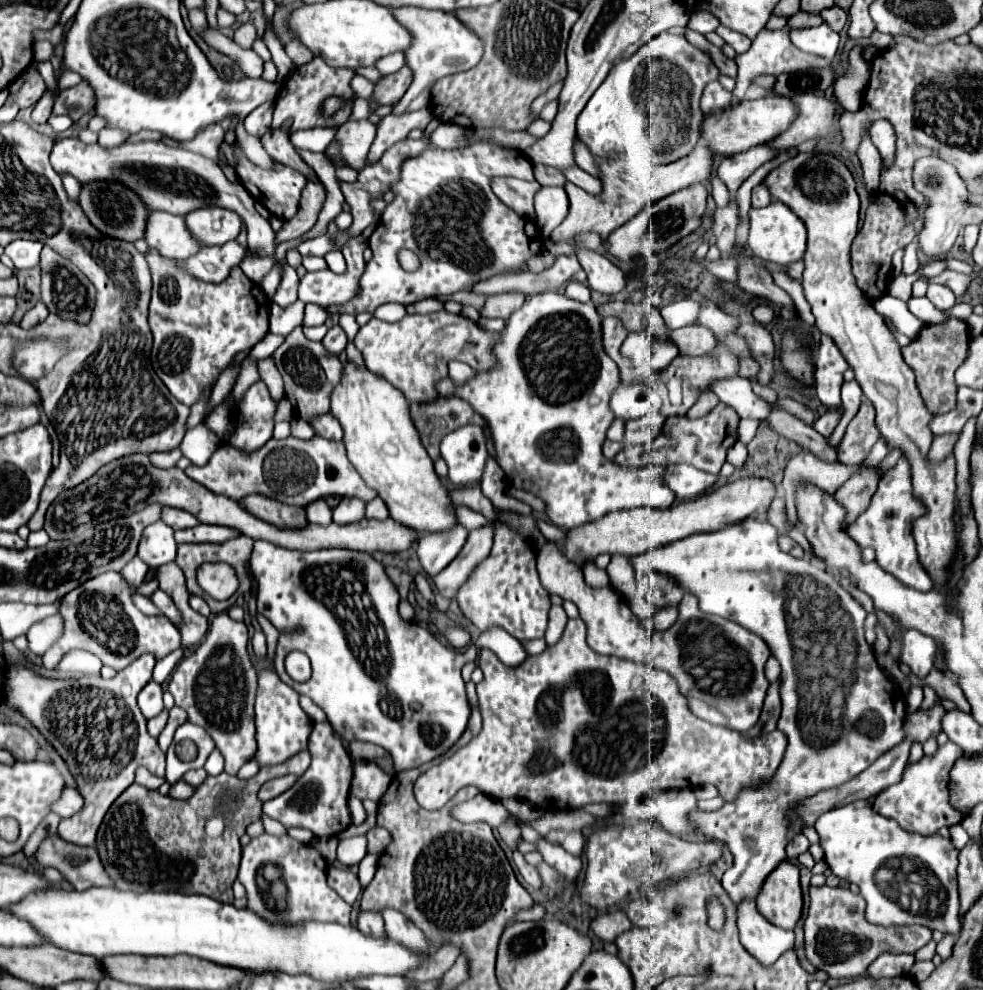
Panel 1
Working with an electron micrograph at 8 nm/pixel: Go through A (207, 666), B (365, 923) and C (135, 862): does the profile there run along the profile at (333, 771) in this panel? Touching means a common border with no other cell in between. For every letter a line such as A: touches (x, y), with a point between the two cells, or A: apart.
A: apart
B: apart
C: touches (309, 764)

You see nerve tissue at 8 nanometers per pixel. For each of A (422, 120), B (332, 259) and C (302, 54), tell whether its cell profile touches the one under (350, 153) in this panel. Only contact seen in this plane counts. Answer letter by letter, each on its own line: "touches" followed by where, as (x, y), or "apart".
A: touches (371, 144)
B: apart
C: apart

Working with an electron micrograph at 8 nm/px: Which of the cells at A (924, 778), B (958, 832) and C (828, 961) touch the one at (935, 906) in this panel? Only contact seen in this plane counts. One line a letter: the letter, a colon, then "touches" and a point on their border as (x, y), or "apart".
A: touches (899, 824)
B: touches (953, 844)
C: touches (889, 926)

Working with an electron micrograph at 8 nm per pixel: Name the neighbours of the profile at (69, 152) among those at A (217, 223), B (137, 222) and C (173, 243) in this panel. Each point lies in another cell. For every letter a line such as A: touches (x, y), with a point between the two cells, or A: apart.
A: touches (219, 207)
B: touches (125, 185)
C: touches (168, 212)

